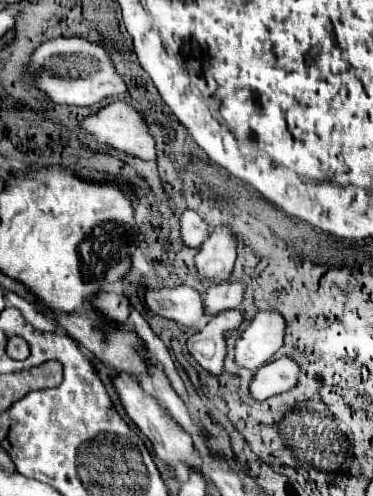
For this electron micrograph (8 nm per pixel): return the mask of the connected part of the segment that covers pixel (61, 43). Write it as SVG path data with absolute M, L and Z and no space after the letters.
M81 36L55 38L43 42L33 52L33 62L29 68L39 76L39 88L57 104L75 104L75 106L93 106L107 96L127 92L127 84L121 74L115 70L107 50L101 44L89 42Z

